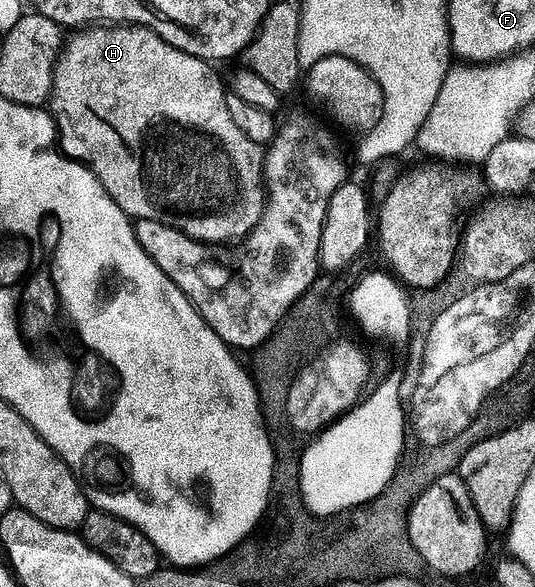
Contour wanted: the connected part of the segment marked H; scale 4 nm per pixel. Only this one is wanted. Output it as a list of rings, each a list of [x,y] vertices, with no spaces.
[[[88,26],[73,36],[76,37],[73,40],[71,37],[65,43],[64,51],[56,62],[50,101],[50,115],[56,122],[58,133],[58,148],[69,160],[77,165],[85,164],[99,177],[103,177],[104,172],[114,166],[131,167],[134,162],[132,152],[140,151],[147,129],[162,118],[173,118],[183,129],[196,124],[198,128],[220,136],[225,148],[232,154],[232,159],[236,160],[239,172],[244,172],[248,180],[256,180],[256,172],[264,172],[266,148],[246,138],[241,127],[234,122],[225,81],[220,81],[212,73],[213,65],[209,61],[199,60],[170,46],[170,42],[158,38],[158,34],[148,28]]]

